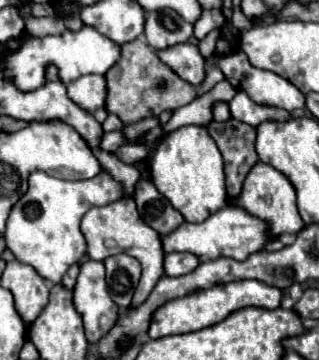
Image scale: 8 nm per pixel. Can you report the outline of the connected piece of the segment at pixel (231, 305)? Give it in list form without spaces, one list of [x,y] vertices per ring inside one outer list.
[[[238,280],[238,282],[230,282],[230,284],[218,284],[208,290],[200,290],[200,292],[182,296],[182,298],[168,300],[160,308],[156,308],[156,312],[150,316],[148,336],[150,338],[164,338],[164,336],[172,336],[172,334],[196,332],[196,330],[202,330],[202,328],[222,322],[228,314],[232,314],[240,308],[246,308],[246,306],[274,310],[280,306],[280,300],[282,300],[282,292],[278,288],[272,288],[272,286],[258,282],[258,280]]]

